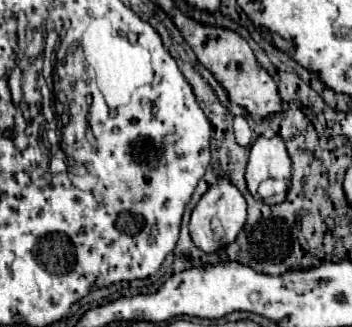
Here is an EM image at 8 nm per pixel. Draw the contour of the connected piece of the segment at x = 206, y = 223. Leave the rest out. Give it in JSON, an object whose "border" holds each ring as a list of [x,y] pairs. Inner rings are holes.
{"border":[[[219,178],[217,184],[213,184],[203,196],[201,200],[197,202],[193,214],[191,214],[191,222],[189,222],[189,232],[191,232],[191,240],[193,244],[211,254],[217,250],[217,244],[215,244],[215,238],[213,238],[213,230],[211,230],[211,222],[217,218],[217,222],[221,224],[223,228],[223,240],[219,242],[219,246],[227,246],[231,242],[235,242],[237,234],[241,232],[243,224],[245,224],[245,218],[247,218],[247,204],[245,204],[245,198],[241,196],[241,192],[225,178]]]}

